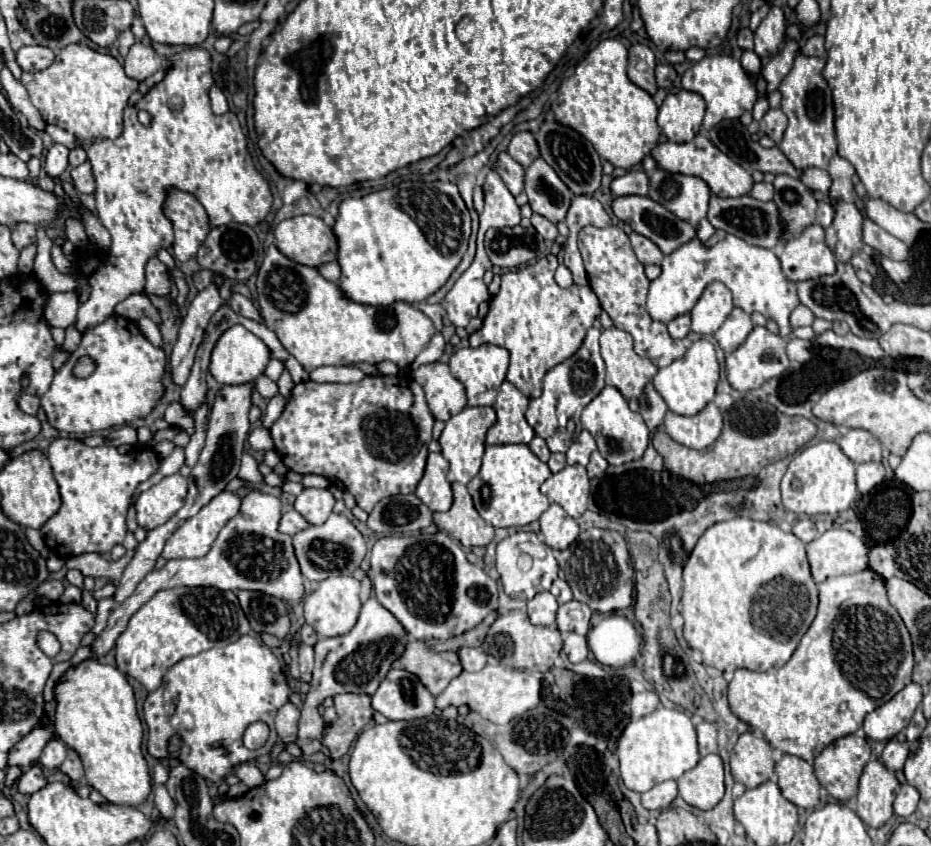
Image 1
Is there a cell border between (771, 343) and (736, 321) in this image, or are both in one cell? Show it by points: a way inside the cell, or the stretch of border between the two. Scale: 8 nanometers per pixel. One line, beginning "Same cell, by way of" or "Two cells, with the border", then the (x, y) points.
Two cells, with the border (727, 354), (730, 354), (743, 344), (754, 326)

